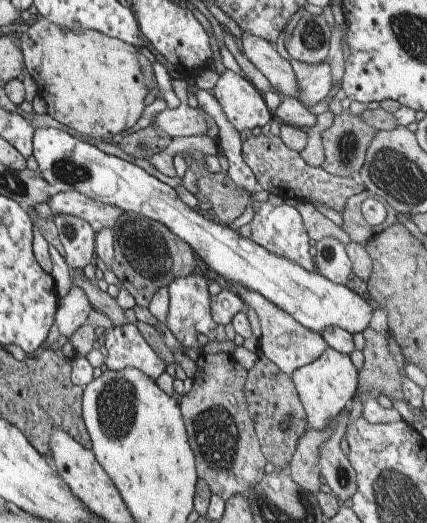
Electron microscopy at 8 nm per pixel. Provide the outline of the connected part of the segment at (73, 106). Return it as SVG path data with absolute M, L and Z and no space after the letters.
M44 17L38 18L32 26L18 29L18 37L21 40L24 66L38 87L37 95L46 101L47 114L58 122L81 134L111 142L116 134L132 128L141 118L150 95L138 60L139 49L133 44L96 30L76 32L55 25Z

